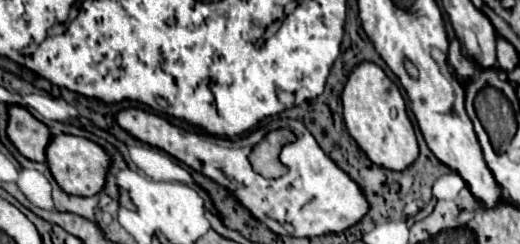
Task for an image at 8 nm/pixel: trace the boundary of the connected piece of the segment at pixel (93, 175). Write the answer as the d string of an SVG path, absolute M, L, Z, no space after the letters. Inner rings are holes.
M60 134L60 136L52 136L48 150L46 150L46 160L50 166L50 172L54 176L54 180L60 184L60 188L68 194L76 194L76 196L94 196L98 194L98 190L102 190L102 186L106 186L106 176L110 170L110 154L96 142L88 140L88 138L78 138L78 136L70 136L70 134Z

